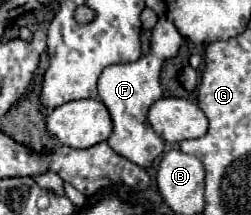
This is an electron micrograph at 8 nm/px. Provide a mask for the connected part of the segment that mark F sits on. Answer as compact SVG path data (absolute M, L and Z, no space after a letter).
M166 17L158 19L158 23L152 27L152 37L150 37L150 53L142 55L134 63L118 63L118 65L108 65L100 79L98 79L98 95L100 101L108 107L114 131L108 139L108 145L122 157L130 159L132 163L140 167L150 167L156 157L164 151L164 141L154 133L150 127L146 115L148 109L154 101L162 97L162 87L160 87L160 69L166 59L172 55L176 57L178 49L182 43L182 35L176 31L174 23L168 21Z

